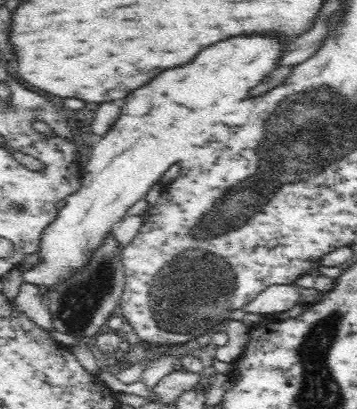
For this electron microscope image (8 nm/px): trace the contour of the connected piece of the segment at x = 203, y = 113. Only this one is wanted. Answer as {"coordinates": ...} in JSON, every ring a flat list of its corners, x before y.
{"coordinates":[[272,33,232,35,202,47,188,63,164,69,142,87,132,89,124,97,118,115,107,124,106,131,102,131,102,135,95,142,96,145,90,146,90,153,83,157,83,164,79,165,78,189,66,196,54,221,45,227,38,251,40,264,31,270,18,270,23,281,46,285,52,283,56,277,60,277,62,271,84,263,86,251,100,241,100,235,104,235,104,231,110,230,109,225,112,221,118,222,124,218,127,209,136,201,144,199,149,189,160,182,163,174,173,164,186,161,186,155,202,155,202,151,196,151,196,147,218,145,218,131,230,127,230,123,242,123,242,125,248,123,246,111,254,111,254,107,246,107,248,91,254,85,258,85,272,69,278,67,284,49,286,49,284,35,272,35]]}

